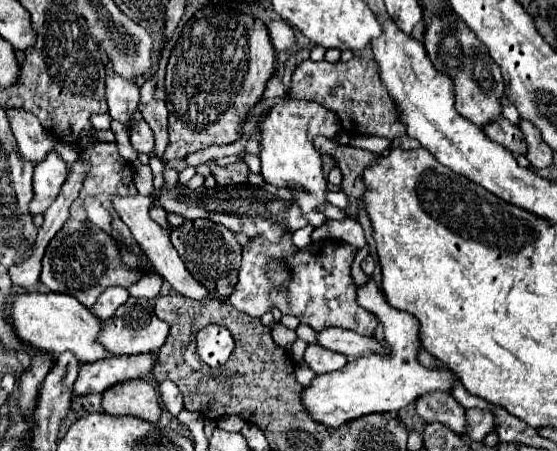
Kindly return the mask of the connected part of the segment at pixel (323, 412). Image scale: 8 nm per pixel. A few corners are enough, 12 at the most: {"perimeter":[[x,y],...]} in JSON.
{"perimeter":[[369,277],[357,303],[387,355],[317,375],[303,405],[329,427],[451,393],[457,375],[419,363],[419,325]]}

